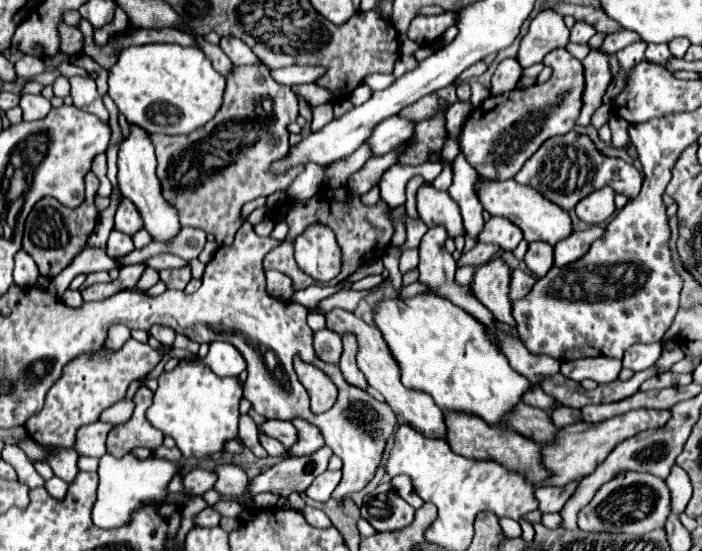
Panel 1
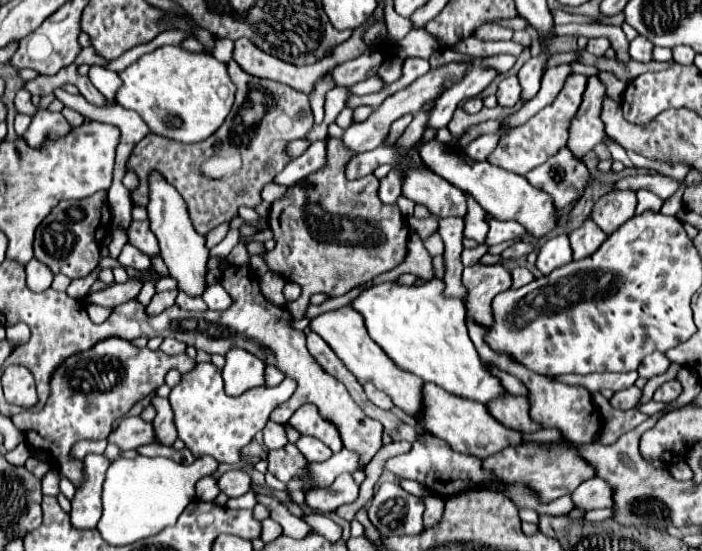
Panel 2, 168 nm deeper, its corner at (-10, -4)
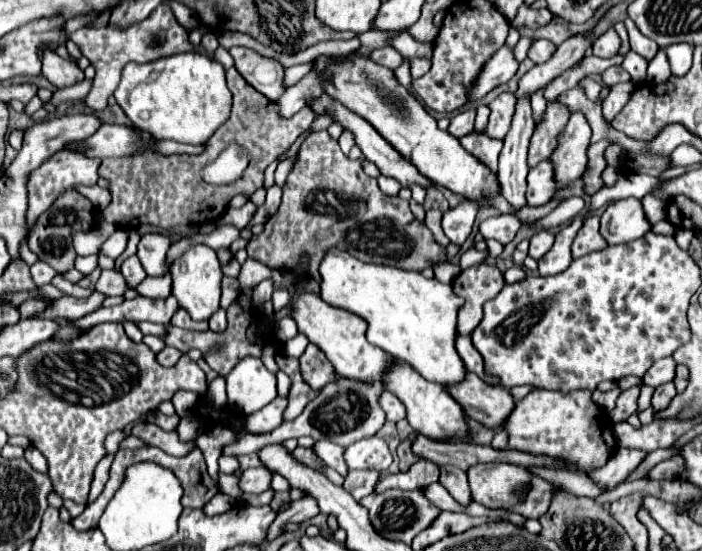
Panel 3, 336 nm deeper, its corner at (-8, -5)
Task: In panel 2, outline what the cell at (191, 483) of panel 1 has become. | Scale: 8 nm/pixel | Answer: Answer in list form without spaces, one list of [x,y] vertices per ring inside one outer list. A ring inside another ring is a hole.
[[[230,470],[218,478],[218,488],[226,496],[242,496],[250,490],[250,476],[244,470]]]

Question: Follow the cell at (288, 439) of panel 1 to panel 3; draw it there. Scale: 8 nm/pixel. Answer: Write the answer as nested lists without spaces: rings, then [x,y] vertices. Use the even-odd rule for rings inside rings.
[[[318,441],[314,445],[314,451],[328,467],[336,469],[342,477],[348,475],[348,465],[344,461],[344,447],[340,447],[336,443],[330,443],[330,441]]]

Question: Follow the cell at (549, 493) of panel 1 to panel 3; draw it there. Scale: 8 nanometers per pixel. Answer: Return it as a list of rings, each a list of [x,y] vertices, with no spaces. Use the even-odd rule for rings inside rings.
[[[620,447],[612,455],[612,461],[608,461],[608,465],[604,465],[604,469],[600,469],[600,473],[596,473],[596,477],[590,477],[590,479],[596,485],[600,485],[602,489],[614,489],[614,487],[618,487],[630,475],[630,471],[634,471],[640,465],[640,461],[646,455],[648,453],[640,451],[640,449]]]

